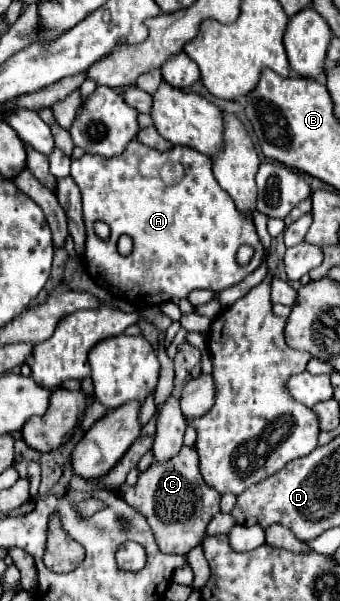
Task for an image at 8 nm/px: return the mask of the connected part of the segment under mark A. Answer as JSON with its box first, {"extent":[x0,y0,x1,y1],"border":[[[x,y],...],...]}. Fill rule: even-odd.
{"extent":[72,141,266,309],"border":[[[130,141],[120,155],[110,159],[102,159],[100,155],[84,153],[80,159],[72,161],[72,177],[78,183],[82,195],[84,225],[86,225],[86,243],[92,245],[92,279],[100,287],[106,287],[116,297],[124,297],[128,303],[136,305],[136,309],[146,309],[152,305],[162,305],[170,299],[184,299],[194,289],[210,289],[220,293],[226,287],[240,283],[246,275],[256,271],[266,257],[266,249],[256,235],[254,221],[250,217],[242,217],[236,209],[234,201],[214,179],[210,157],[198,153],[190,147],[174,145],[168,151],[150,149],[138,141]],[[174,161],[182,163],[184,175],[176,183],[168,183],[162,179],[162,165]],[[96,219],[102,219],[110,227],[110,239],[102,241],[96,237],[92,225]],[[126,233],[134,241],[134,249],[130,255],[120,255],[116,251],[118,237]],[[240,245],[252,245],[254,257],[250,265],[240,267],[236,263],[236,251]]]}

